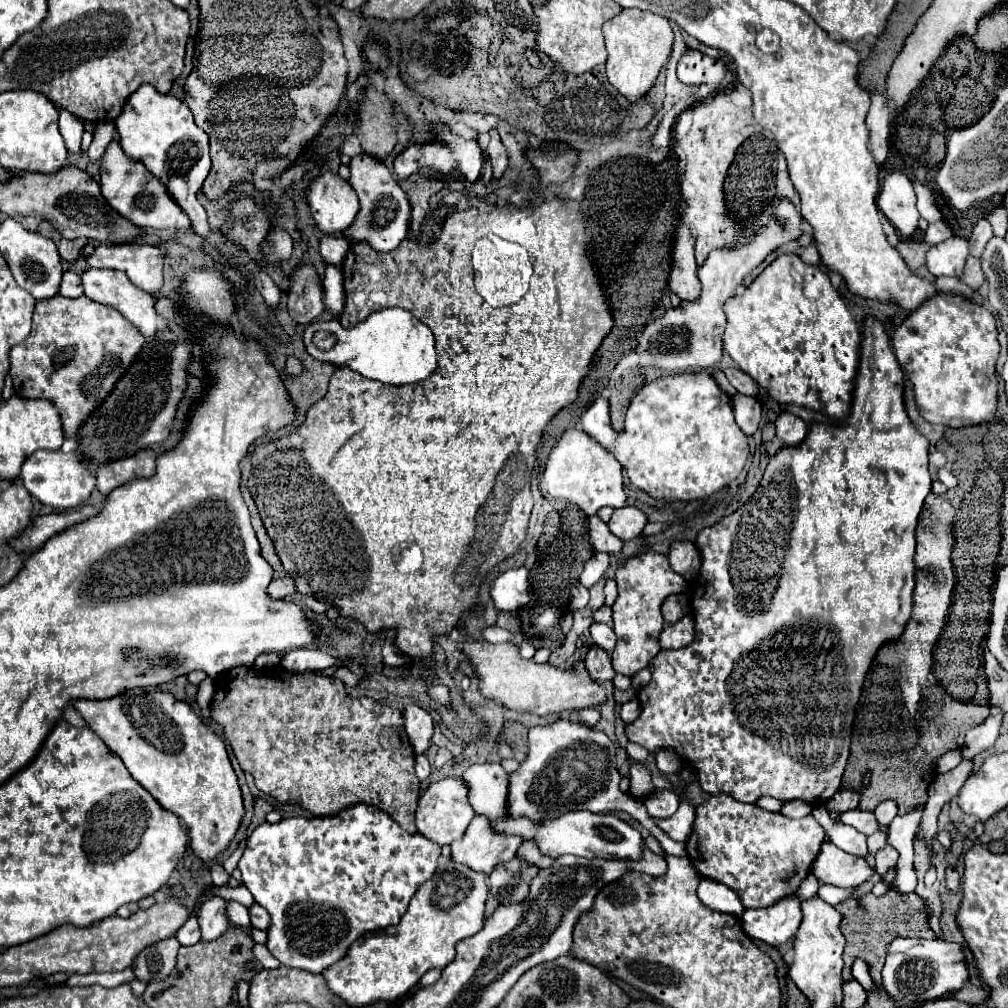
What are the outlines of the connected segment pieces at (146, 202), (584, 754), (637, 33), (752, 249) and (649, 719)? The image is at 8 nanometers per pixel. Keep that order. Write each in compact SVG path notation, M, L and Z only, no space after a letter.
M111 140L103 152L99 160L99 176L103 178L103 198L133 224L151 228L191 228L189 216L169 194L169 186L163 180L153 178L141 162L129 158L117 140Z
M565 718L549 726L529 728L529 754L521 768L509 778L509 810L517 816L557 818L569 810L589 812L629 812L641 826L659 840L667 856L687 856L687 844L669 840L667 834L656 826L641 802L633 802L629 794L619 790L619 772L615 768L615 746L601 730L589 730L581 724L571 724Z
M639 8L621 10L621 14L603 24L603 34L607 44L609 82L613 84L613 88L617 88L617 92L627 96L629 102L639 100L645 92L649 92L659 70L669 60L673 44L673 30L669 26L669 20Z
M781 198L773 204L773 214L767 220L767 224L761 226L759 232L753 238L749 238L749 242L745 244L735 242L731 246L713 250L699 270L699 280L703 286L699 300L681 302L679 310L669 310L663 318L653 320L637 338L637 348L641 350L639 366L677 370L677 372L715 366L721 360L721 352L723 352L721 334L725 328L725 314L723 314L725 300L739 290L743 278L751 274L751 270L755 270L769 254L773 254L783 244L797 240L803 234L801 224L803 224L803 216L799 208L791 200Z
M867 316L865 318L865 324L863 324L863 342L861 342L861 358L859 358L859 368L857 368L857 376L855 376L855 388L853 388L853 402L851 402L851 412L847 418L843 418L837 426L831 426L831 424L817 424L817 426L811 426L809 428L809 434L805 438L805 442L801 442L799 446L783 446L767 464L767 470L765 470L765 476L761 480L761 486L759 490L753 494L753 498L743 504L737 512L721 518L715 526L709 526L705 530L699 532L697 536L697 548L699 548L699 554L701 554L701 568L699 568L699 578L695 580L695 588L693 588L693 598L691 598L691 606L693 606L693 618L695 618L695 640L687 646L687 648L679 648L676 650L661 650L651 662L649 662L649 670L651 670L651 682L641 688L637 692L637 698L641 702L641 716L633 722L633 724L627 724L627 738L631 742L637 742L639 746L643 746L645 750L653 752L657 748L673 748L683 760L691 762L695 772L697 772L697 778L701 782L701 788L709 794L729 794L731 798L739 800L739 802L749 802L753 804L759 796L773 796L777 800L783 800L783 802L789 802L789 800L803 800L803 802L809 802L809 804L825 804L839 788L841 788L841 778L843 778L843 770L845 770L845 764L847 764L847 758L849 758L849 740L851 740L851 724L853 724L853 716L855 716L855 706L859 702L859 696L861 696L861 686L863 686L863 678L871 666L871 660L873 660L873 654L877 652L877 648L887 642L887 640L893 640L897 638L897 634L903 632L905 628L905 622L909 620L911 616L911 604L913 604L913 588L915 588L915 564L913 564L913 556L915 556L915 526L917 526L917 518L919 518L919 512L921 512L921 506L923 506L923 500L927 498L927 494L931 492L931 474L929 474L929 440L925 436L919 434L919 430L915 428L915 424L911 422L911 418L907 416L907 410L905 410L905 400L903 400L903 394L905 394L905 374L891 350L891 340L887 336L887 324L873 318L873 316Z

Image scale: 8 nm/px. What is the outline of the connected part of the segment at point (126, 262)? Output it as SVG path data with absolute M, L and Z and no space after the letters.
M99 244L87 264L93 268L121 270L129 280L145 290L157 292L163 284L165 256L159 246L151 244Z

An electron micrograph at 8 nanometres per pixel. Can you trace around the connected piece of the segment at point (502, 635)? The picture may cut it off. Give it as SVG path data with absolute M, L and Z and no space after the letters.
M493 624L493 626L485 626L485 628L481 630L481 638L483 638L483 640L487 640L487 642L491 642L491 644L499 644L499 642L513 642L513 644L517 644L517 646L525 640L525 636L523 636L521 632L511 634L511 632L507 632L507 630L499 628L497 624Z

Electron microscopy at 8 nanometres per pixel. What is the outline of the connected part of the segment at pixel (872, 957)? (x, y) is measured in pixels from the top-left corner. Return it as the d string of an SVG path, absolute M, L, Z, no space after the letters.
M889 888L883 896L873 896L873 894L865 894L859 900L849 900L843 904L835 906L843 920L839 924L841 934L847 940L843 958L845 958L845 966L843 966L843 980L849 982L853 980L851 974L851 966L857 958L861 958L863 962L867 962L869 970L873 972L873 980L881 982L881 970L883 970L883 962L885 962L885 954L889 944L893 942L893 938L909 938L909 936L931 936L931 926L929 926L929 914L925 908L925 900L921 896L917 896L915 892L911 894L901 894L895 888Z

